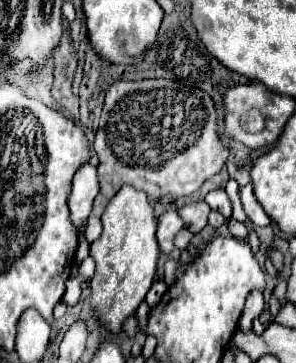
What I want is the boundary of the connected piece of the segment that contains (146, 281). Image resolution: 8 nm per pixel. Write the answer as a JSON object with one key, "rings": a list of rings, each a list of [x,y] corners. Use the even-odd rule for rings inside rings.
{"rings":[[[124,185],[110,199],[102,223],[102,235],[90,245],[90,255],[96,263],[96,271],[90,279],[90,307],[102,327],[110,333],[120,333],[124,319],[138,309],[156,279],[160,249],[156,243],[156,215],[152,201],[142,191]]]}

